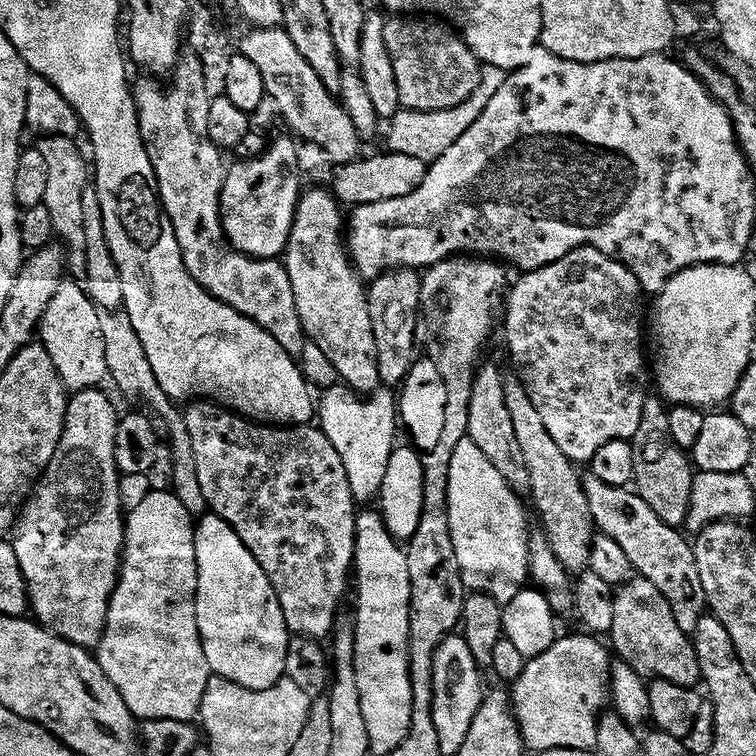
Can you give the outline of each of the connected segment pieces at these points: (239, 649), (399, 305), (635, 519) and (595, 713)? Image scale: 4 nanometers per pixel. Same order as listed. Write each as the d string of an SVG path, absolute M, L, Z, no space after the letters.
M208 514L204 521L196 524L196 561L198 562L198 586L196 587L196 617L198 618L198 630L202 638L202 646L206 650L206 662L208 671L211 675L221 676L246 690L270 690L278 683L279 680L285 679L286 676L286 654L288 653L288 641L290 633L286 626L286 618L282 614L282 606L270 578L262 570L260 563L254 558L247 546L238 538L238 534L230 527L221 516Z
M401 268L385 272L368 288L370 322L374 322L374 342L378 342L378 374L381 385L393 390L403 385L418 359L416 328L420 324L421 277L419 271Z
M588 474L583 477L586 498L590 502L592 521L603 535L609 536L622 550L626 550L626 558L630 558L633 569L643 579L654 582L658 590L670 602L670 610L674 610L674 622L683 632L695 633L698 622L706 615L702 578L698 578L698 562L693 545L680 537L677 529L666 526L646 506L642 497L628 488L606 486L597 476Z
M561 635L550 646L550 650L546 650L546 654L527 661L522 674L511 685L512 706L516 713L516 721L520 723L520 736L523 738L525 749L529 753L546 754L550 750L565 748L566 750L578 750L582 754L588 754L595 749L598 721L610 704L612 660L610 659L609 649L607 647L604 649L596 641L599 639L595 635L583 635Z

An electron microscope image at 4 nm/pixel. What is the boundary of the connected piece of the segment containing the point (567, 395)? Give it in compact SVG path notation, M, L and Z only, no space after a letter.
M576 248L566 258L562 258L553 264L547 264L544 268L539 268L533 272L525 272L519 277L521 280L511 288L508 296L508 325L504 332L508 335L508 352L512 355L512 360L516 363L515 371L520 380L526 386L526 394L530 394L530 402L534 402L538 415L542 418L542 423L546 425L546 430L550 430L550 438L558 442L558 450L566 454L577 465L587 465L606 446L606 442L615 440L631 441L638 434L638 426L642 426L642 410L646 399L644 392L644 364L646 368L646 348L640 343L646 340L646 304L640 301L642 289L638 278L634 273L621 264L620 261L612 259L611 256L602 254L597 248Z

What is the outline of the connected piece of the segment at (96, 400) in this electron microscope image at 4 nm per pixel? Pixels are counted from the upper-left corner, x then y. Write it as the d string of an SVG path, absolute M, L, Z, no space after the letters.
M89 390L87 392L77 392L68 401L68 417L64 423L64 433L60 439L58 450L50 462L50 466L44 471L44 476L36 485L32 495L28 498L28 503L20 509L20 519L16 521L14 535L10 543L14 554L18 558L18 566L24 575L24 584L28 588L28 602L30 612L43 628L60 636L64 640L69 640L72 644L77 644L89 650L95 649L104 636L104 627L108 621L108 611L112 595L116 589L116 584L120 580L120 570L122 567L122 557L124 554L124 530L126 527L126 516L120 507L120 471L116 468L114 450L116 449L116 425L118 415L116 408L108 401L108 396L104 390Z

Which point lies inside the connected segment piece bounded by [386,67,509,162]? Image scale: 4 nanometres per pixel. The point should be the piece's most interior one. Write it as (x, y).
(427, 135)

